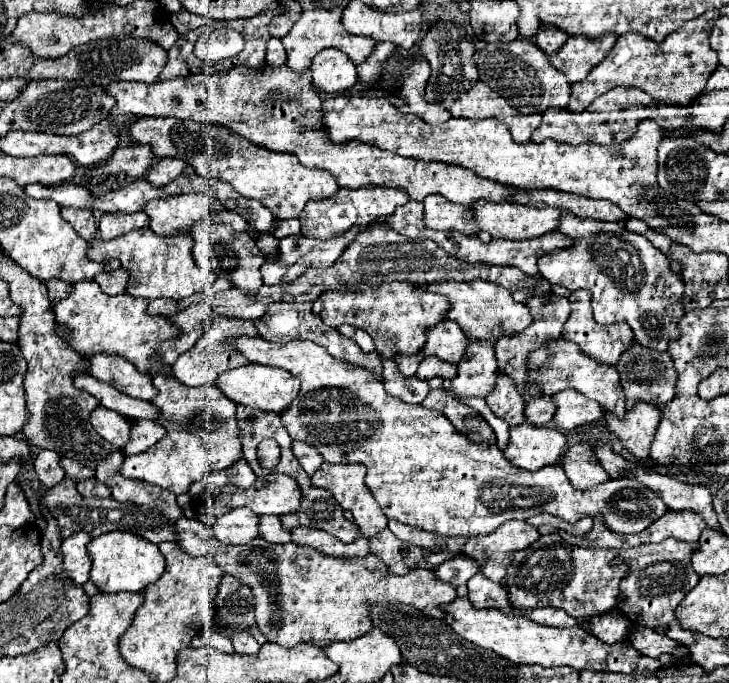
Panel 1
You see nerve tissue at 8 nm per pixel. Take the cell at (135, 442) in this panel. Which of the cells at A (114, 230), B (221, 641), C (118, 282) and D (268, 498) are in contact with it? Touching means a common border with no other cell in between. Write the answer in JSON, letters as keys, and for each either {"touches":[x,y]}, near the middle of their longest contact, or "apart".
{"A":"apart","B":"apart","C":"apart","D":"apart"}

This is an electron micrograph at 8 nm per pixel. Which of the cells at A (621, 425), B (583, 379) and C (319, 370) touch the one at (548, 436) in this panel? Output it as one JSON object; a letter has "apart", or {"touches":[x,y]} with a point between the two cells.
{"A":"apart","B":"apart","C":{"touches":[520,467]}}

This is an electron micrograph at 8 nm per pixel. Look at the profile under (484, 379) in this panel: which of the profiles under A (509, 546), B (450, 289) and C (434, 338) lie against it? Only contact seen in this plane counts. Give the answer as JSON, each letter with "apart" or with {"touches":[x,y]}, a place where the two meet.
{"A":"apart","B":{"touches":[481,340]},"C":{"touches":[464,353]}}

